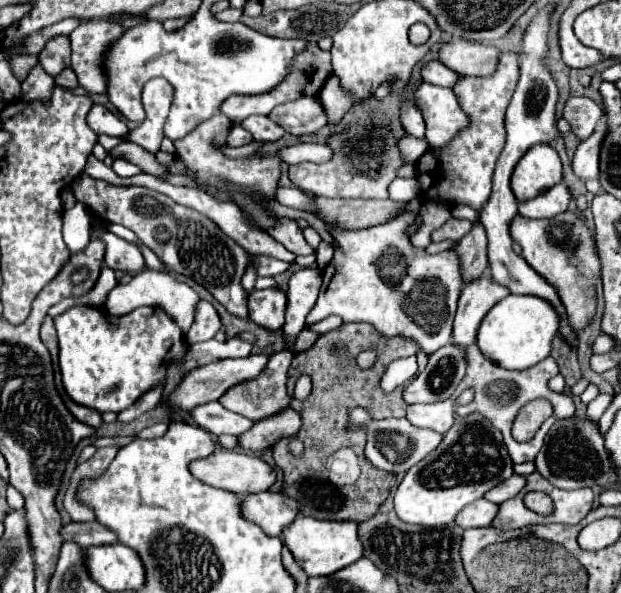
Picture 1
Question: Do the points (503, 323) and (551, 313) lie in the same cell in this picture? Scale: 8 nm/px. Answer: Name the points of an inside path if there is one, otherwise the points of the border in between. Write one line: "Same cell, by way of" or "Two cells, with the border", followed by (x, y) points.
Same cell, by way of (527, 316)

